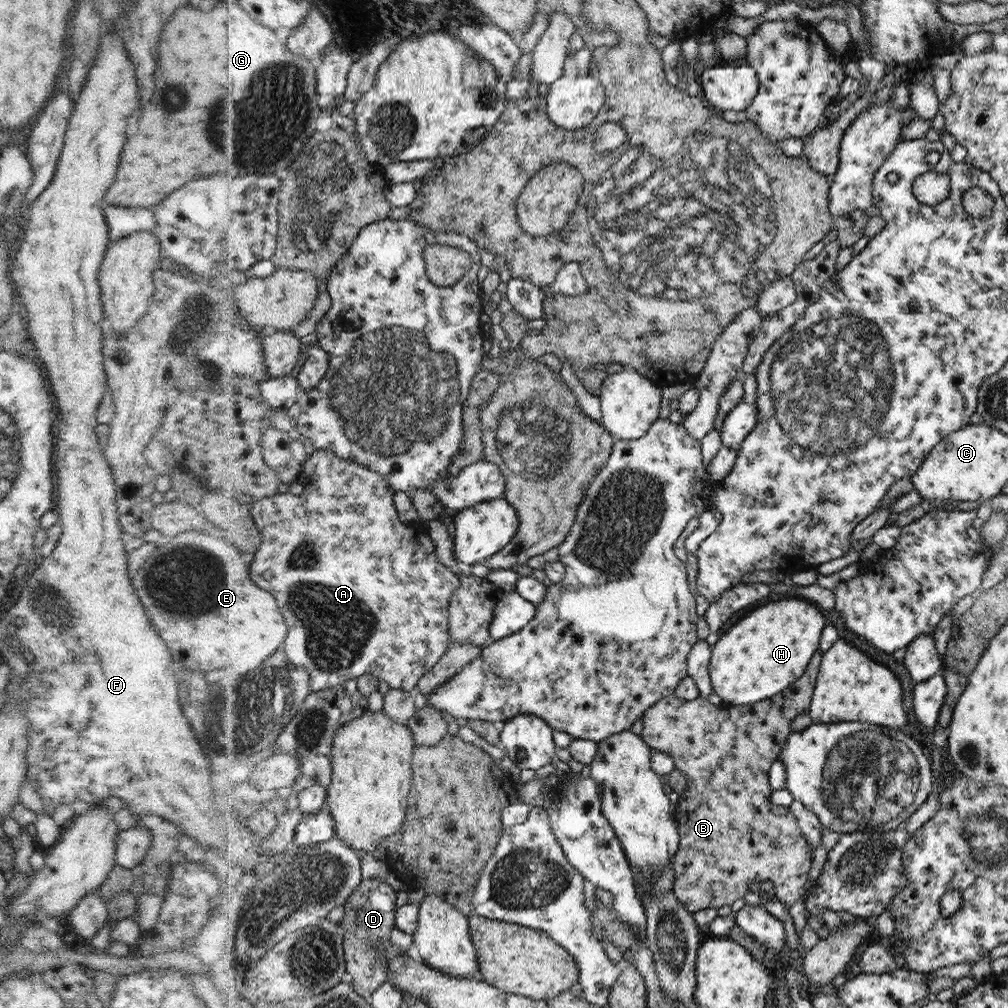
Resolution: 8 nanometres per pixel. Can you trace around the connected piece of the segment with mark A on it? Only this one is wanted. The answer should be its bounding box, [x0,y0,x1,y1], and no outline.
[251,449,462,693]

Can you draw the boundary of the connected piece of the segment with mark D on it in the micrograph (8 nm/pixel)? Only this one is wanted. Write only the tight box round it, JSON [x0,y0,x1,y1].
[342,879,399,1000]

